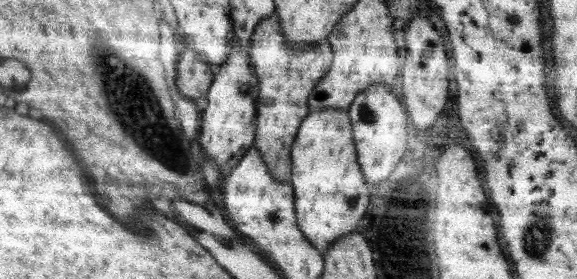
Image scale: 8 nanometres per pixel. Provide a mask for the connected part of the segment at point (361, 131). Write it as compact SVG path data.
M371 85L362 93L356 94L347 111L351 119L357 162L367 184L375 186L387 180L405 152L410 127L405 106L397 90L390 90L385 85Z

